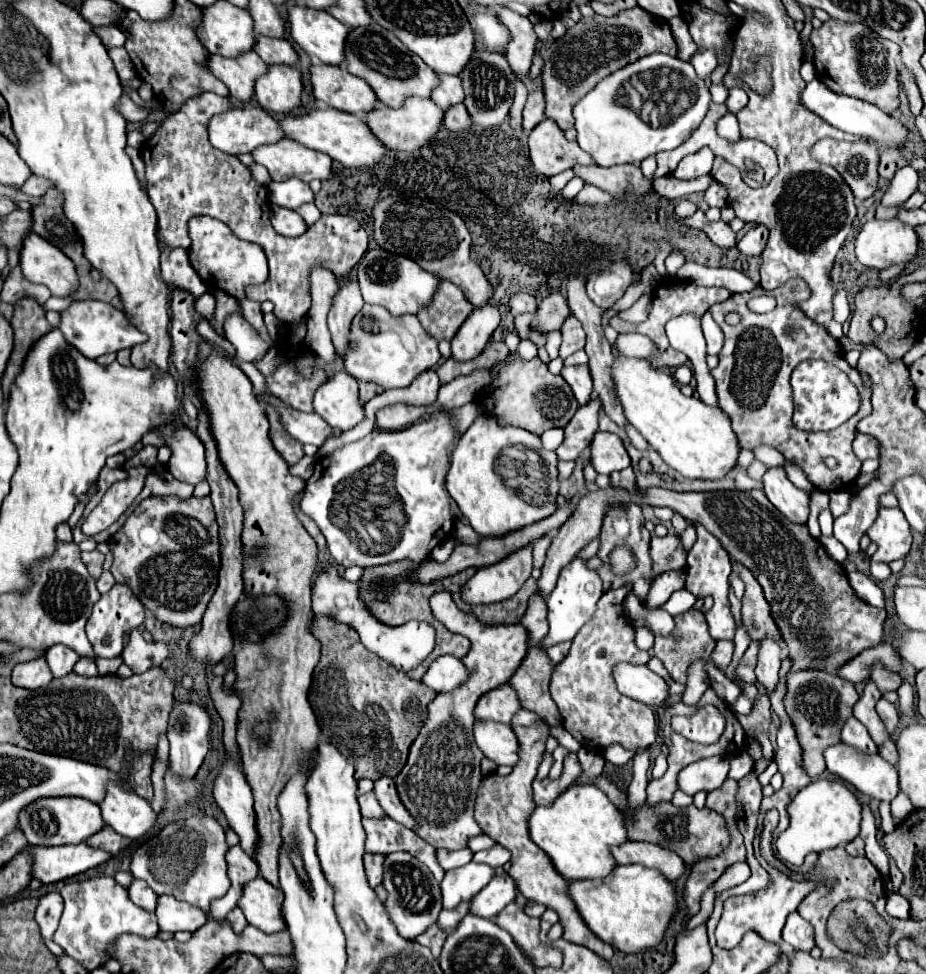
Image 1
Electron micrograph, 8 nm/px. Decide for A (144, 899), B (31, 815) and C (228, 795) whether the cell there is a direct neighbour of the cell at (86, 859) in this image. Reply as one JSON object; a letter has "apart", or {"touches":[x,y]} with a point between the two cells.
{"A":"apart","B":{"touches":[57,845]},"C":"apart"}

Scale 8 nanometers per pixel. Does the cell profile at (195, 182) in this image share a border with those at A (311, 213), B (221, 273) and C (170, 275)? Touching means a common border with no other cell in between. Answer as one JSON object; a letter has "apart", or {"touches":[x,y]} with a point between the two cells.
{"A":{"touches":[315,221]},"B":{"touches":[241,240]},"C":{"touches":[171,247]}}

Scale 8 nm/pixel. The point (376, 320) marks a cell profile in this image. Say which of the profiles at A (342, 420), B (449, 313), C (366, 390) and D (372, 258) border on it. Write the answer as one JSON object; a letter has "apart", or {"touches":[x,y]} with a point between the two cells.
{"A":{"touches":[349,373]},"B":{"touches":[425,329]},"C":{"touches":[372,382]},"D":{"touches":[389,311]}}

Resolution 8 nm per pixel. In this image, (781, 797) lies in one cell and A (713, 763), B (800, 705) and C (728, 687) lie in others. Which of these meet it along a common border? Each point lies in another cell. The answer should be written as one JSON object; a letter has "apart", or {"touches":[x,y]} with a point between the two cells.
{"A":"apart","B":{"touches":[802,751]},"C":"apart"}

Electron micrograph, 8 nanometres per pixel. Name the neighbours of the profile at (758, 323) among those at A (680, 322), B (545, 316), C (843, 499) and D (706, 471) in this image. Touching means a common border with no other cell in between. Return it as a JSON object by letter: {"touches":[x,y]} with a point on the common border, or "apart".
{"A":{"touches":[714,386]},"B":"apart","C":{"touches":[838,490]},"D":{"touches":[730,425]}}

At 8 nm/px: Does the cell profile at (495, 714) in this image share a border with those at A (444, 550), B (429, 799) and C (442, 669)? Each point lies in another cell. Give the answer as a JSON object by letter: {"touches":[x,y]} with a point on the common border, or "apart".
{"A":"apart","B":{"touches":[481,696]},"C":"apart"}

